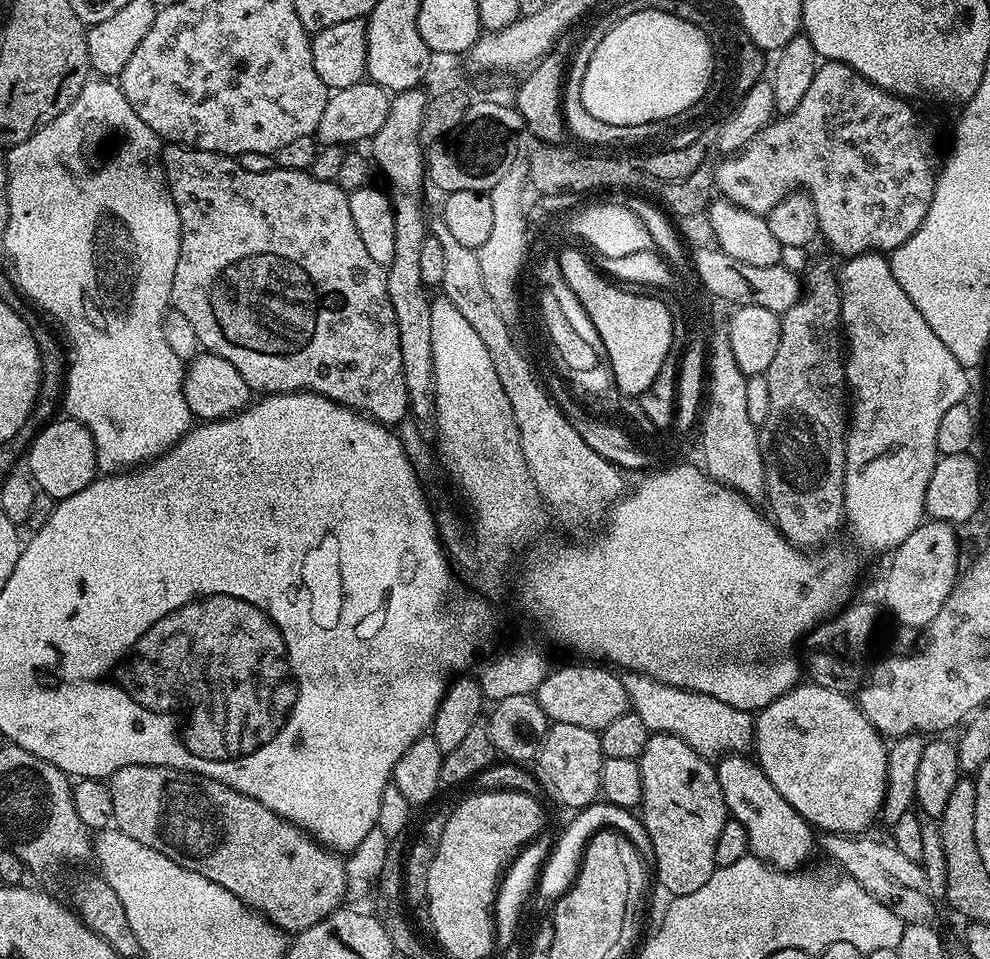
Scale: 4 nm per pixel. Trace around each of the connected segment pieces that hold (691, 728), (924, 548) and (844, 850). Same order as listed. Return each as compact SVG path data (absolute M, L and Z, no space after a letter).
M624 672L622 679L626 686L631 711L636 712L638 718L642 718L642 722L646 722L649 733L669 732L674 734L678 738L682 738L682 742L686 742L686 746L690 746L705 758L713 758L712 756L723 758L733 754L744 754L753 747L756 734L753 713L738 710L734 706L726 706L726 702L718 702L718 698L707 696L701 692L692 692L689 688L675 688L660 684L657 680L652 680L641 672Z
M929 519L893 549L884 580L884 602L897 623L910 625L914 630L926 628L945 604L960 573L955 532L953 525Z
M837 832L823 833L818 846L838 864L852 880L888 909L898 914L905 923L931 923L936 908L928 892L926 876L920 868L921 863L907 858L895 845L878 842L871 836L846 836Z

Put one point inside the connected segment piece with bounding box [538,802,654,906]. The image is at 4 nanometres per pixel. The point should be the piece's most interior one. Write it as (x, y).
(559, 870)

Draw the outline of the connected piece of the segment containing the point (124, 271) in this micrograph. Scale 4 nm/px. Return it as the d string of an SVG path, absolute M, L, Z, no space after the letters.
M92 78L84 85L84 89L78 94L78 98L74 98L74 102L62 114L58 114L58 118L54 118L54 122L50 122L46 126L42 126L42 130L38 130L30 138L26 138L26 142L11 145L7 149L6 159L8 161L8 225L2 233L4 240L4 248L8 251L8 256L12 259L12 264L16 267L14 271L14 280L18 285L19 291L37 309L45 308L62 327L68 331L68 340L72 343L72 352L76 357L71 357L70 363L66 368L66 383L64 386L64 394L62 397L62 408L71 419L77 420L79 424L84 424L92 431L94 438L94 450L96 451L96 466L101 473L111 474L121 470L131 469L133 466L143 465L149 460L155 460L161 456L163 452L167 452L169 448L173 448L181 438L183 438L188 429L193 427L194 417L190 406L186 404L184 397L184 369L185 361L178 358L178 354L174 354L174 350L170 346L170 342L166 342L166 334L164 333L164 318L170 311L170 301L172 299L172 283L174 282L174 266L178 266L178 250L180 249L180 215L174 206L172 196L168 192L168 186L164 182L164 169L160 162L160 154L162 151L162 141L159 136L154 134L154 130L150 130L150 126L146 126L146 122L142 122L142 118L138 118L138 114L134 114L134 106L130 106L130 102L126 102L126 98L122 94L119 83L109 82L104 78Z

